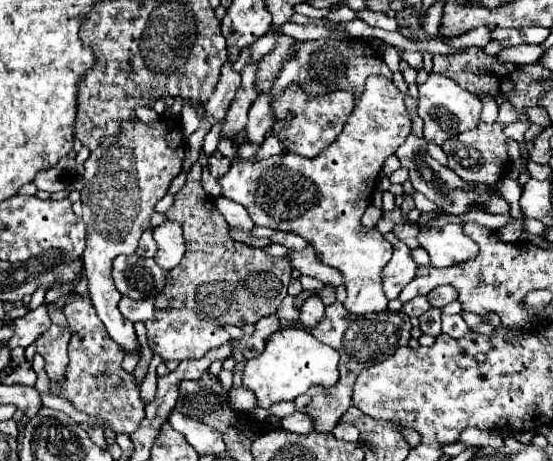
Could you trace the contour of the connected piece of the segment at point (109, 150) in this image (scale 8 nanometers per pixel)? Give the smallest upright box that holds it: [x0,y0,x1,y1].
[80,117,186,355]

